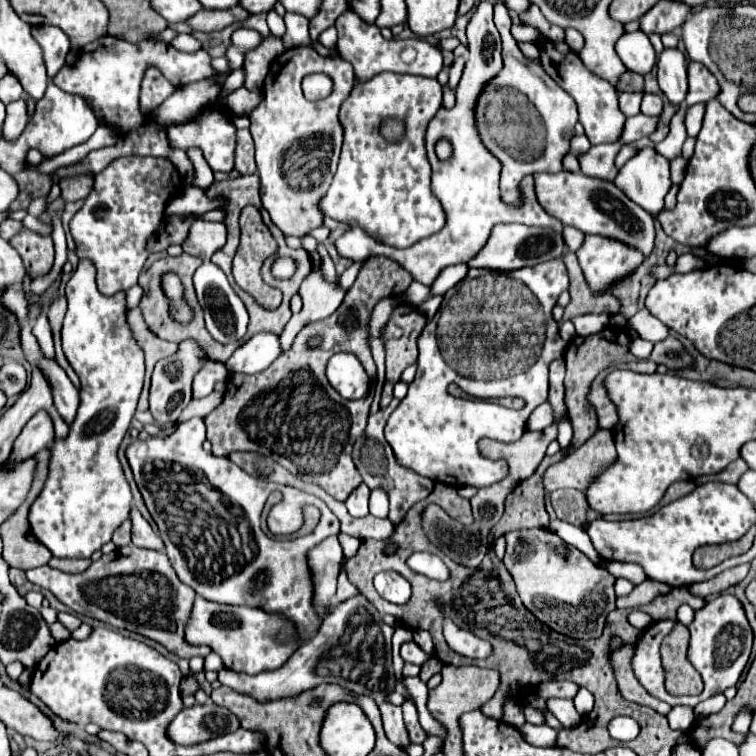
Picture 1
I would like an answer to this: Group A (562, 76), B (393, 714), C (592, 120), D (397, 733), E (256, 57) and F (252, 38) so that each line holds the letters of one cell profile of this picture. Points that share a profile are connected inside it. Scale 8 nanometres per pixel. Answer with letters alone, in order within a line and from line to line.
A C
B D
E
F

